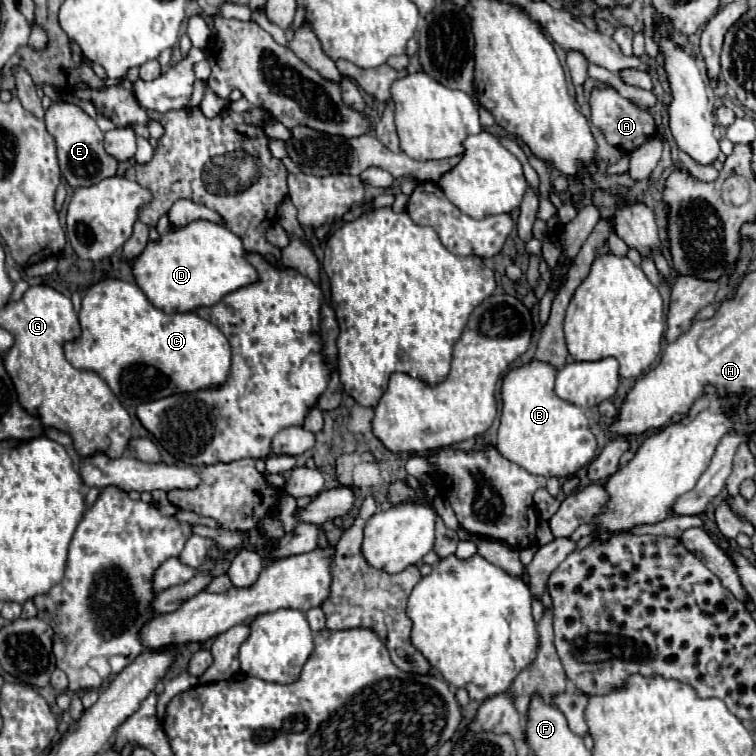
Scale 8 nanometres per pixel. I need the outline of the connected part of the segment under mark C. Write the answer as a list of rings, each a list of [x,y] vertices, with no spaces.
[[[103,277],[101,281],[91,285],[81,301],[79,325],[81,335],[75,341],[67,341],[63,345],[67,361],[77,369],[99,373],[123,407],[137,407],[141,403],[157,401],[173,393],[213,387],[223,383],[229,375],[231,349],[225,335],[213,323],[201,319],[197,313],[163,313],[145,299],[143,291],[135,283],[127,283],[115,277]]]

